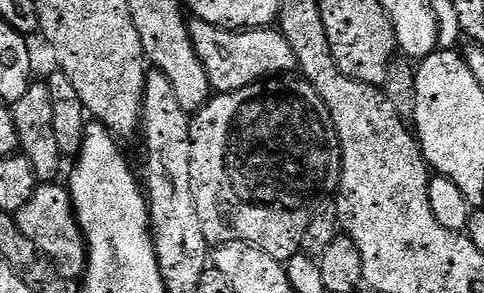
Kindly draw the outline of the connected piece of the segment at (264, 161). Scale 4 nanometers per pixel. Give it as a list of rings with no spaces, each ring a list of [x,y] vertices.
[[[297,74],[270,76],[251,86],[243,86],[243,90],[214,95],[199,111],[192,113],[189,125],[191,126],[191,190],[195,194],[195,210],[199,214],[199,222],[203,226],[203,234],[209,245],[216,246],[227,242],[256,244],[257,247],[264,248],[267,254],[271,254],[271,258],[282,262],[288,262],[292,256],[298,255],[305,243],[305,231],[308,229],[315,207],[326,194],[336,193],[337,183],[341,181],[339,134],[335,130],[331,110],[327,110],[315,86],[311,86],[308,80]]]

